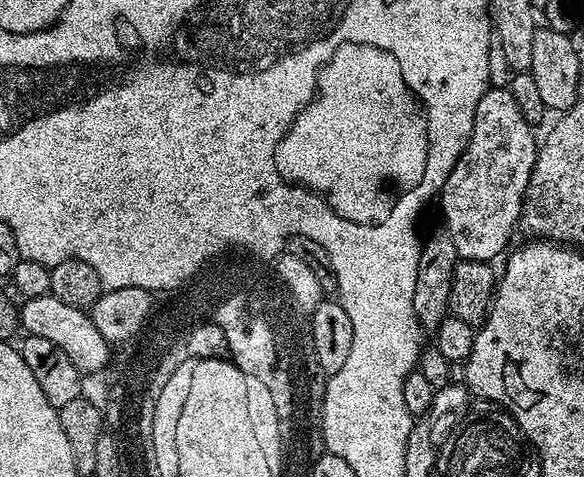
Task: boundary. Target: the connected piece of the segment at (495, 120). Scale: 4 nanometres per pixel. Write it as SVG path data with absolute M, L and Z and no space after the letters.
M488 88L477 102L467 149L437 197L437 204L443 207L442 227L453 238L460 260L495 262L508 251L507 243L521 224L523 195L529 186L536 151L536 129L521 114L509 88Z

